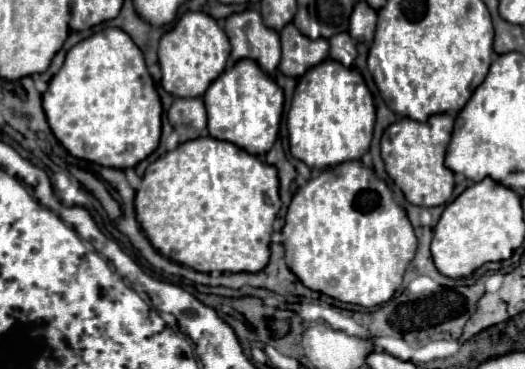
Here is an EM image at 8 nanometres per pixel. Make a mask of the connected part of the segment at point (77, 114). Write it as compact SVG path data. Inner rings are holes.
M106 27L68 51L62 69L50 81L48 91L44 93L44 113L54 137L66 147L72 157L86 159L102 167L136 167L158 147L160 141L162 105L156 95L154 81L146 71L144 57L136 43L116 27Z

